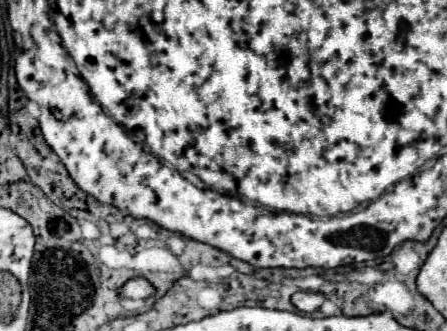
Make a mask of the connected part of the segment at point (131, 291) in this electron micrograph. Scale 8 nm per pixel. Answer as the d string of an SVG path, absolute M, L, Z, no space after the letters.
M145 278L129 280L121 290L123 298L133 298L133 300L141 300L141 298L147 298L151 294L153 294L153 286Z

